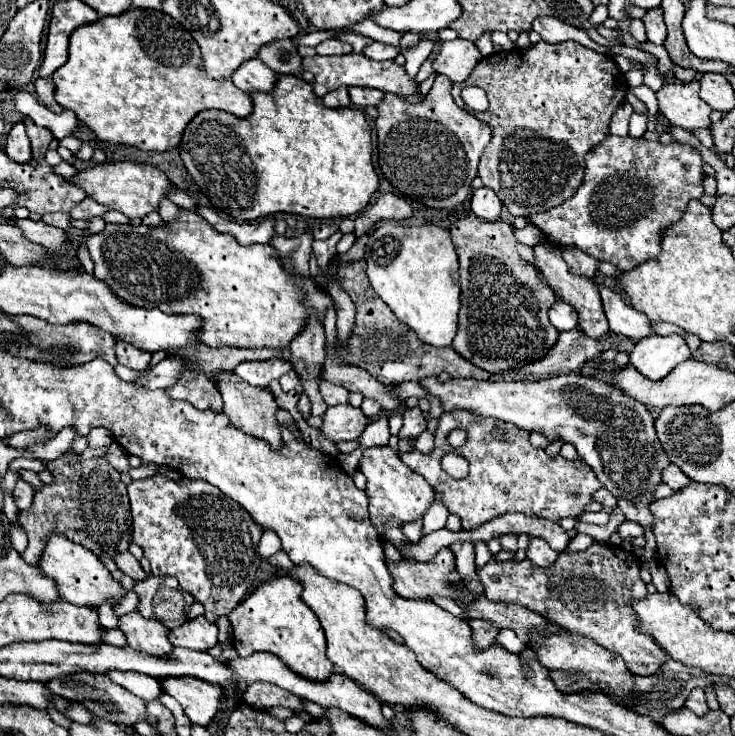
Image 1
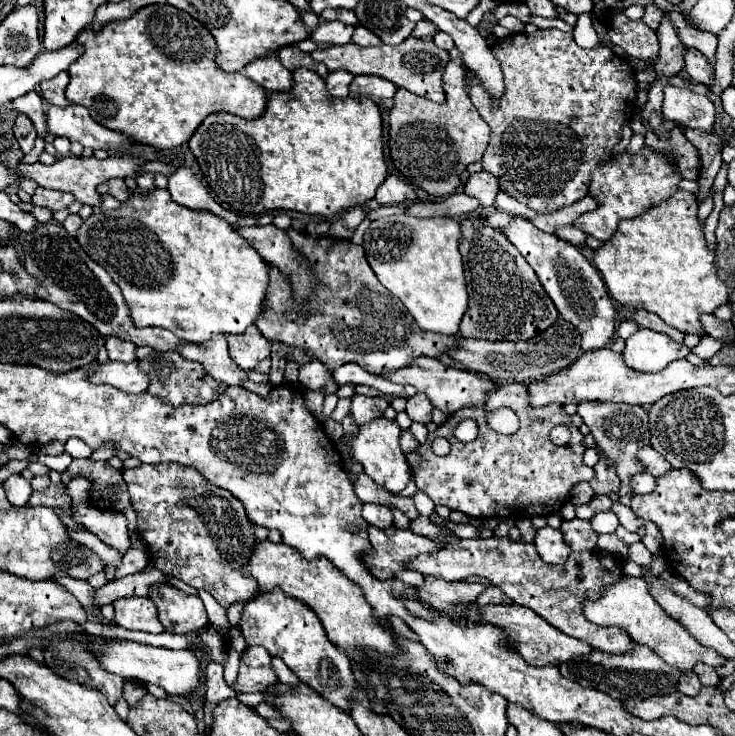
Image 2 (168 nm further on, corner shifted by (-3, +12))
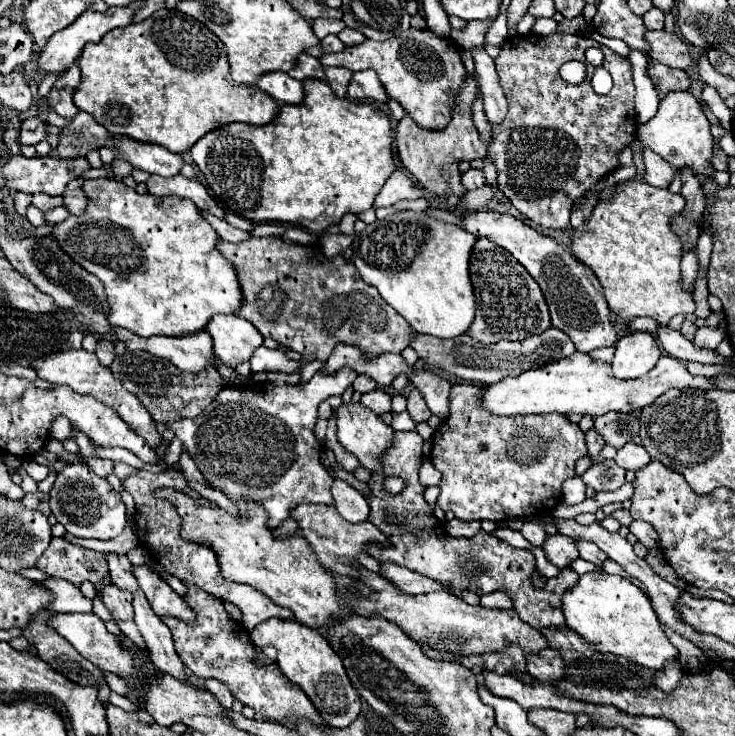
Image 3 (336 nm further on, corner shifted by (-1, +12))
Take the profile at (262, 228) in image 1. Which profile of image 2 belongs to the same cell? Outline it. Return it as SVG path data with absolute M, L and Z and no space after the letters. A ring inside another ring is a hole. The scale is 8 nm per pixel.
M186 166L178 168L168 176L168 192L174 202L192 210L210 210L232 226L242 226L248 222L246 218L240 218L238 214L232 214L230 210L224 210L218 202L214 202L208 190L204 188L204 184Z

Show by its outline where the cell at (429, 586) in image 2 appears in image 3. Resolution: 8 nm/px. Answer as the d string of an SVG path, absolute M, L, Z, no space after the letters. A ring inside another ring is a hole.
M382 564L382 576L388 578L394 586L398 586L402 592L408 594L426 594L426 592L436 592L436 590L452 590L444 582L430 580L428 576L422 576L410 568L402 568L398 564Z

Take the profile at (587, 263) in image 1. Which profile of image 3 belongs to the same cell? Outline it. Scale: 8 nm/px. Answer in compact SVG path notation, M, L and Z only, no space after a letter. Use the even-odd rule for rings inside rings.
M516 34L504 40L500 54L496 58L496 70L506 92L508 114L502 124L492 124L492 140L488 146L488 156L498 168L498 186L510 204L536 222L542 228L566 230L570 226L570 210L574 202L592 188L602 176L618 168L616 154L636 138L636 113L634 110L634 84L632 84L632 64L628 58L612 52L604 46L602 66L612 74L614 86L608 96L598 96L590 84L596 66L586 62L584 52L598 42L584 38L580 34ZM568 60L580 60L586 64L586 80L578 86L572 86L562 80L560 66Z

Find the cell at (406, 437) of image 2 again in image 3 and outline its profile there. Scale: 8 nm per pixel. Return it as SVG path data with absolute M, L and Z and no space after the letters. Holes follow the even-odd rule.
M396 432L392 448L382 456L384 474L372 474L372 480L368 488L372 490L372 498L368 498L370 504L370 522L374 522L392 542L392 548L380 548L372 546L368 550L370 556L382 562L392 562L398 566L406 566L410 570L416 570L428 578L440 580L450 584L454 594L460 594L460 590L470 588L474 592L488 594L494 590L502 590L510 594L514 602L514 610L518 616L528 622L530 626L544 630L544 628L566 628L566 618L562 616L562 596L566 590L574 588L578 582L578 574L572 568L562 568L558 576L546 578L546 584L542 588L536 588L532 584L532 574L536 572L536 560L530 550L514 548L506 544L504 540L494 538L492 534L480 530L472 538L452 538L444 532L442 524L432 514L430 506L424 500L424 486L418 482L418 470L422 464L422 436L412 432ZM386 476L400 476L408 484L406 488L392 496L382 488L382 482Z

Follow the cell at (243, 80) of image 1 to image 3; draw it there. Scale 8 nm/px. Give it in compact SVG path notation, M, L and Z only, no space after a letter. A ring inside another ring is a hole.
M268 72L258 78L256 86L270 94L278 104L298 104L304 98L302 82L290 78L286 72Z

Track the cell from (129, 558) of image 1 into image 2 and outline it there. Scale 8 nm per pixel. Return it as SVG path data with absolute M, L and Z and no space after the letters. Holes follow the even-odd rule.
M74 476L66 484L66 494L72 498L72 520L92 534L96 534L102 542L110 544L118 552L126 554L130 550L126 518L116 510L102 510L92 506L90 482L82 476Z

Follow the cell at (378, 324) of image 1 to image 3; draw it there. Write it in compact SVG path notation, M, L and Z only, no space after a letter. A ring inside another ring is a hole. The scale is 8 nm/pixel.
M282 236L250 238L240 244L218 240L218 250L238 268L238 280L244 292L244 304L238 316L252 322L264 338L270 336L278 344L296 350L300 356L324 362L336 344L354 344L368 360L374 360L384 352L400 354L414 338L410 324L406 324L406 320L402 320L402 316L382 300L380 292L376 292L372 284L366 284L362 276L358 276L352 258L344 260L344 254L328 258L322 254L320 246L302 246Z

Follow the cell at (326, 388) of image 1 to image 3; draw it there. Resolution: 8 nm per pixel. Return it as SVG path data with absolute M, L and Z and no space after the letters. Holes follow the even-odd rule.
M266 346L258 348L258 352L252 354L250 358L250 366L252 372L284 372L284 374L292 374L292 372L300 372L302 364L296 360L288 360L282 350L270 350Z

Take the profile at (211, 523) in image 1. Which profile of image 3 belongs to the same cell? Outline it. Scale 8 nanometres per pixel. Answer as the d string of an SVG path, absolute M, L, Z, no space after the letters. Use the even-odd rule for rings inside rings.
M170 468L170 470L158 472L158 474L138 470L136 474L130 474L122 482L122 486L124 486L126 492L130 492L134 496L134 502L136 502L136 512L138 512L136 536L138 536L138 544L144 552L148 552L164 568L164 572L168 572L170 576L182 580L184 584L194 584L194 586L206 590L208 594L212 594L212 596L216 596L224 602L234 602L244 614L242 624L244 624L246 630L252 630L258 622L268 620L272 616L292 618L290 610L274 606L272 600L266 594L258 592L256 588L250 588L246 584L234 584L234 582L226 580L224 576L220 576L218 554L210 546L194 544L192 540L182 540L182 536L180 536L182 518L178 518L178 512L176 512L174 504L170 504L168 500L158 500L158 496L154 496L154 492L158 492L158 488L174 488L178 492L186 492L188 496L194 496L194 500L198 500L200 504L214 504L214 502L210 502L208 498L202 498L198 492L194 492L180 470Z

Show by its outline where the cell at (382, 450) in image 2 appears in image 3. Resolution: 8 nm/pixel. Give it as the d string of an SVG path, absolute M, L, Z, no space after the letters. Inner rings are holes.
M360 402L342 404L338 408L338 440L340 440L342 448L348 450L350 454L354 454L366 470L370 470L370 472L382 470L382 456L392 446L392 438L394 438L394 428L384 424L378 414L370 412Z

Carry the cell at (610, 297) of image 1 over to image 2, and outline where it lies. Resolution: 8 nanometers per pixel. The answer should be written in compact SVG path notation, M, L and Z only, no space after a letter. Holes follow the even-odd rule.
M636 310L636 312L634 312L634 320L636 320L638 326L650 328L650 330L654 330L654 332L662 332L662 334L670 336L674 342L682 342L682 340L684 340L684 334L682 334L680 330L676 330L676 328L664 324L664 320L660 320L660 316L656 316L656 314L652 314L652 312Z

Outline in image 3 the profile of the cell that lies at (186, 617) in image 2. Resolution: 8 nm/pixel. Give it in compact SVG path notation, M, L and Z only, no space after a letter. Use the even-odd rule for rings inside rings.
M134 566L132 572L158 618L176 618L186 624L194 620L194 610L156 572L148 566Z

